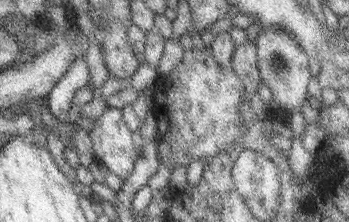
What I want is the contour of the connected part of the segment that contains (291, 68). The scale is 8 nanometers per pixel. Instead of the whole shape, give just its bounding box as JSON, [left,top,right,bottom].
[255,29,312,114]

